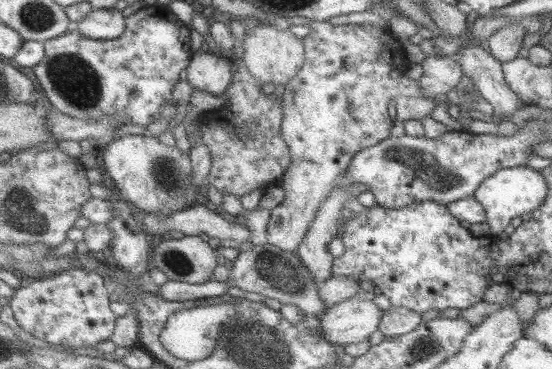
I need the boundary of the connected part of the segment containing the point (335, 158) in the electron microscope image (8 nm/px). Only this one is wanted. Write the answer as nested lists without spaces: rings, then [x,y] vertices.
[[[311,21],[305,25],[310,28],[308,36],[303,38],[306,62],[301,72],[286,85],[282,95],[282,135],[290,147],[292,164],[286,170],[281,184],[284,200],[271,210],[269,226],[269,243],[296,253],[321,212],[322,205],[333,193],[356,154],[391,137],[390,129],[394,120],[388,114],[390,100],[395,103],[397,118],[404,123],[408,119],[423,121],[445,99],[445,96],[426,98],[420,80],[413,80],[406,74],[411,62],[404,53],[401,40],[390,27],[375,25],[374,22],[332,25],[329,21]]]

